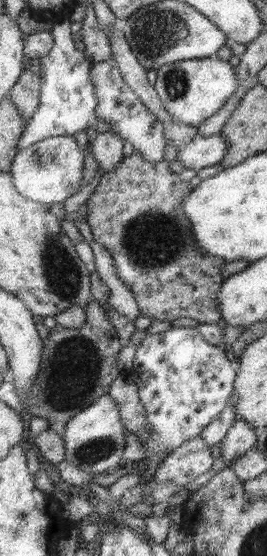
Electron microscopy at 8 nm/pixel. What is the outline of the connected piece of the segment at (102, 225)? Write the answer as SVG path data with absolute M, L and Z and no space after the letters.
M133 151L110 172L105 172L89 204L87 222L93 238L109 251L117 276L133 292L142 316L157 321L191 317L201 324L217 324L222 318L219 294L227 261L209 256L193 239L193 223L185 215L184 201L193 187L169 171L166 160L151 163Z

